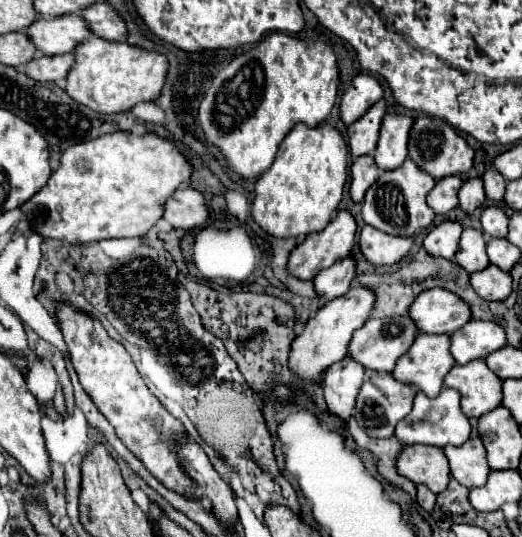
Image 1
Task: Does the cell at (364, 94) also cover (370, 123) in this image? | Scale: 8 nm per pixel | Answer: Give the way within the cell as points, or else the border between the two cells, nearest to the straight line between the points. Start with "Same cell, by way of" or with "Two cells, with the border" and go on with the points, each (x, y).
Two cells, with the border (348, 126), (358, 121), (360, 117), (363, 117), (372, 108), (372, 105), (375, 105), (378, 101), (380, 101), (380, 99), (383, 98)

